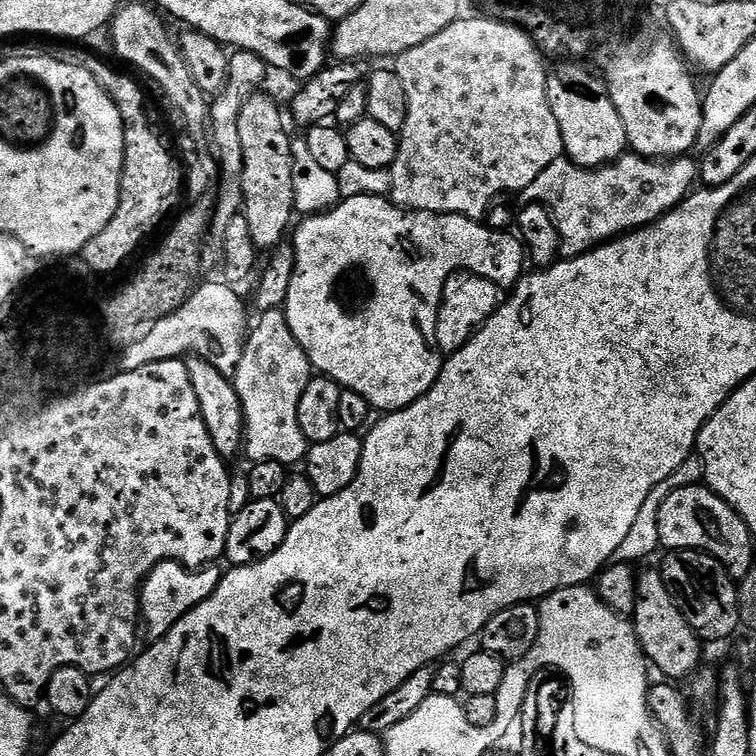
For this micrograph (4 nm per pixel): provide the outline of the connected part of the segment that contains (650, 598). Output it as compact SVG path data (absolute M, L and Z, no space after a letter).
M659 571L639 573L636 585L638 598L634 613L634 627L640 648L651 667L661 672L661 677L672 682L684 682L701 667L700 647L702 641L696 631L682 618L682 610L670 598L670 590L666 590L666 582L661 578Z

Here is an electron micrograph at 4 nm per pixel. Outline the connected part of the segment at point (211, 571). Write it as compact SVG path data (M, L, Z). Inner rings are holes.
M173 560L162 562L150 570L150 574L140 586L140 618L143 631L148 631L148 640L155 642L168 633L177 622L194 606L206 602L218 586L222 575L216 566L206 568L187 568Z

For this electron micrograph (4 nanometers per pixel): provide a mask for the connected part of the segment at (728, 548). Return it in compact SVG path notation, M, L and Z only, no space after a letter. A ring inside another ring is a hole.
M693 482L674 490L662 510L658 510L658 538L660 548L696 548L700 552L709 552L718 563L723 564L732 579L739 582L754 566L752 544L754 537L746 522L717 492L700 482Z

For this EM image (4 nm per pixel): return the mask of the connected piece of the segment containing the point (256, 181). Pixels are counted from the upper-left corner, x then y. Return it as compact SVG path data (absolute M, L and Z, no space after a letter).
M252 95L238 114L238 142L242 146L244 191L242 220L248 223L247 239L254 241L257 249L272 250L283 241L280 239L284 235L289 235L294 224L294 158L291 154L293 137L284 129L284 116L280 113L279 106L264 95Z

